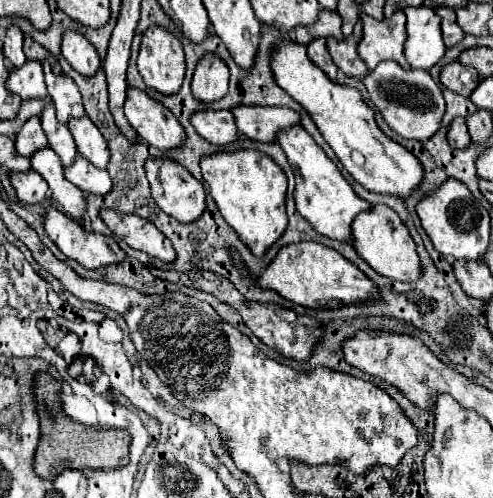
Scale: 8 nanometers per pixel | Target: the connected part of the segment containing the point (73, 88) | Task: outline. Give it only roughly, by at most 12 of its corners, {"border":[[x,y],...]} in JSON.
{"border":[[43,62],[57,120],[85,114],[77,84]]}

